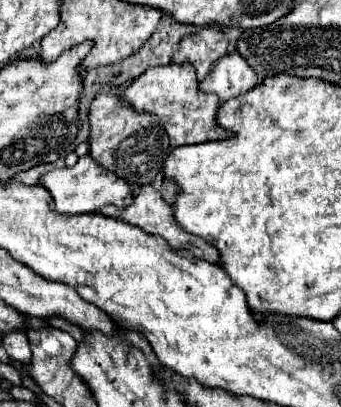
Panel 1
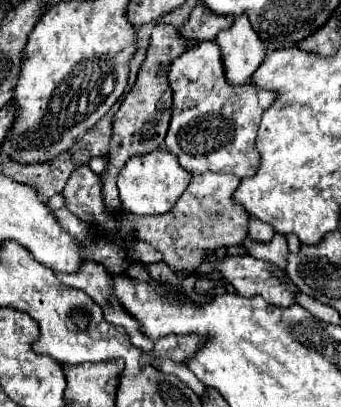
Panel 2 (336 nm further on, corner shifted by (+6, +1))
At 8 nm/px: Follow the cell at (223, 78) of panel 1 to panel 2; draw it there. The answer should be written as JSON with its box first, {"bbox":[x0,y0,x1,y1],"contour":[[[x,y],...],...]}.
{"bbox":[215,14,265,84],"contour":[[[247,14],[235,18],[229,30],[221,30],[215,42],[221,46],[225,76],[233,84],[245,84],[265,58],[265,44],[251,28]]]}

